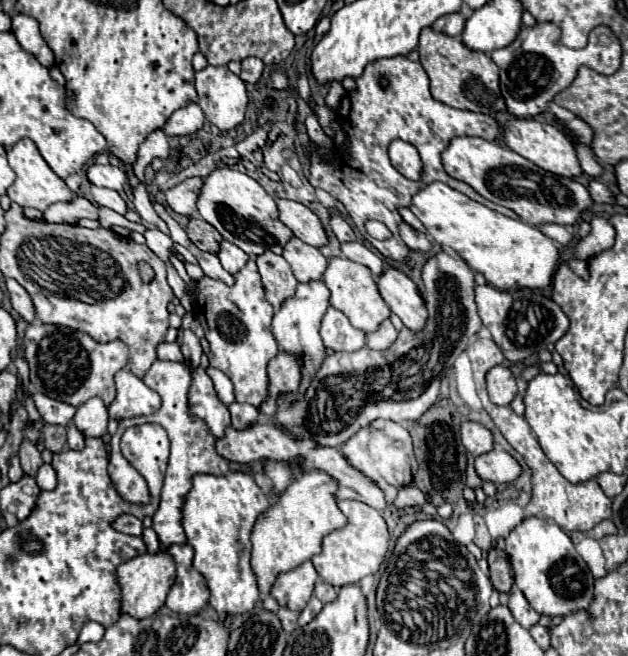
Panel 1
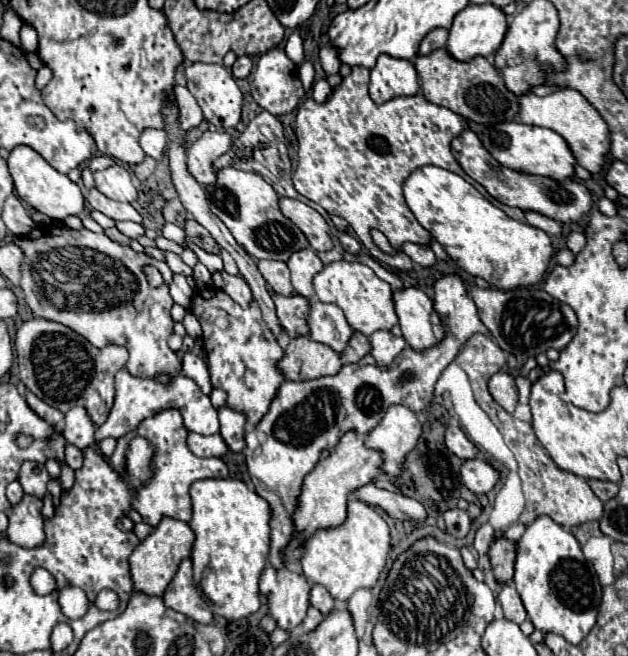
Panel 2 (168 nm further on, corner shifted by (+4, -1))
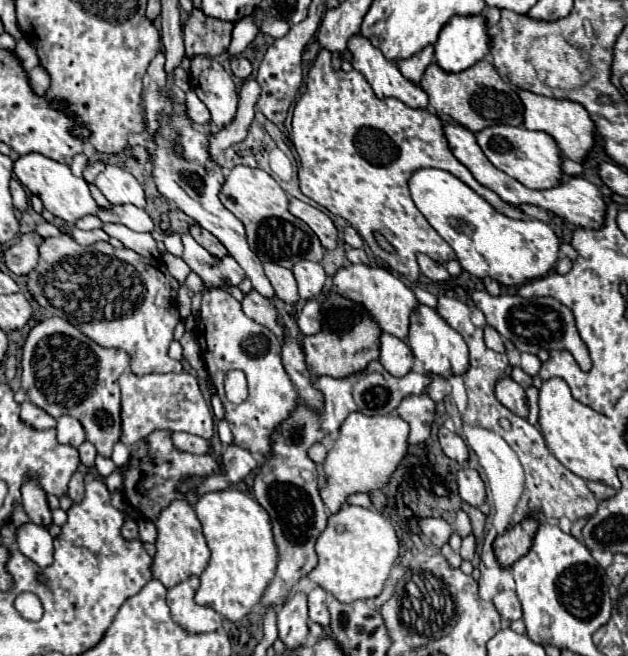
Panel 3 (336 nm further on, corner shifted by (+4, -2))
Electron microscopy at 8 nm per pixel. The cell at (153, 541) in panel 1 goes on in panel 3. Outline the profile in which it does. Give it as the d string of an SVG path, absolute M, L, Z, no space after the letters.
M140 519L138 529L140 529L140 541L142 543L154 543L156 541L156 527L150 519Z

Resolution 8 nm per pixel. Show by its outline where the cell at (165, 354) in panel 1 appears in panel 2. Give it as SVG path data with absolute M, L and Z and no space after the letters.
M186 352L186 354L184 354L180 374L184 374L184 376L188 376L188 378L196 380L196 382L202 386L202 390L204 390L206 394L210 394L212 384L210 384L208 368L206 368L206 364L204 364L196 354L192 354L192 352Z

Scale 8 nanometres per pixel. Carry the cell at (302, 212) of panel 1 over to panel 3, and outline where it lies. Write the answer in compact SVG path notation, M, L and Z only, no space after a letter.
M290 199L290 213L298 219L302 219L320 239L320 243L326 247L326 249L334 249L336 247L336 239L338 239L338 231L330 219L328 213L324 213L322 209L310 205L310 203L304 203L300 199Z

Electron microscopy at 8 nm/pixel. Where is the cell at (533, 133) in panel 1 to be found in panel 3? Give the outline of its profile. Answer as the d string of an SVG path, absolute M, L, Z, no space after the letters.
M492 125L482 129L480 133L480 149L488 157L488 161L520 181L528 189L550 189L560 183L560 149L556 141L544 131L530 131L526 127L510 127L510 125Z

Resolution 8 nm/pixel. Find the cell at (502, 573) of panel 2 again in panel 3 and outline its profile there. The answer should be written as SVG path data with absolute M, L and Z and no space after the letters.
M534 515L512 525L502 537L494 541L494 553L502 567L512 567L514 561L524 557L530 551L534 533L538 529L538 519Z

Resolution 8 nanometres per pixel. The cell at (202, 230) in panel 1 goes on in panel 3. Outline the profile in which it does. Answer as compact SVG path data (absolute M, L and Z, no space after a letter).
M192 225L190 227L190 235L206 249L206 251L210 251L214 257L218 257L218 259L222 259L224 255L228 255L228 251L226 251L226 247L210 233L210 231L206 231L206 229L202 229L200 225Z

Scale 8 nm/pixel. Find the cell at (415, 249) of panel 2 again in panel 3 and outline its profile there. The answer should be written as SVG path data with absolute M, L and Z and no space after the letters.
M418 255L418 265L420 265L422 273L432 281L448 281L450 279L450 273L446 271L446 267L432 261L428 255Z

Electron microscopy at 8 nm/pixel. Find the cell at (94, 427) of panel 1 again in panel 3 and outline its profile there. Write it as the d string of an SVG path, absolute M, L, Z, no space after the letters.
M62 415L56 425L56 439L62 445L80 447L86 441L86 433L84 433L84 427L80 425L78 419L74 419L70 415Z

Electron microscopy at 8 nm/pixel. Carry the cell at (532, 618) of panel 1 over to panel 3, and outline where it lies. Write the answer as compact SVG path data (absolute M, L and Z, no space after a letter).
M500 591L496 597L494 597L494 607L498 609L500 617L504 621L516 621L516 619L522 619L522 609L520 609L520 601L516 597L514 591Z

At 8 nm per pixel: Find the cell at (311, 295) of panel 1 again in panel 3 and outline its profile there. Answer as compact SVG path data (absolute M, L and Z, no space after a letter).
M172 85L164 87L164 97L168 103L176 103L182 109L176 111L168 105L160 117L160 127L152 137L154 149L150 153L150 163L152 163L152 179L156 183L156 189L160 191L162 197L166 197L168 201L174 201L180 211L184 211L200 227L210 231L228 249L228 253L246 271L254 289L260 295L264 295L268 299L274 297L274 289L272 289L268 277L264 275L260 259L250 251L250 247L246 243L246 231L244 231L242 221L238 221L238 217L234 217L218 199L220 187L224 183L224 173L222 173L222 167L218 165L218 161L214 157L210 157L210 137L192 127L192 119L186 113L186 99L182 95L178 95Z

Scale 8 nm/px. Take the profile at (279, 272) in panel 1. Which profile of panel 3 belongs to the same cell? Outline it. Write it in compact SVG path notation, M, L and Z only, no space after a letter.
M264 263L264 271L266 271L278 299L282 299L284 303L296 303L298 301L296 281L294 281L294 275L290 269L284 269L276 263Z

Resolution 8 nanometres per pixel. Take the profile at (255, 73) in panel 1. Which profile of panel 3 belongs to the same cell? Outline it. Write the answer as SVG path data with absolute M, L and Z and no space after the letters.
M246 57L232 59L230 65L232 65L232 73L234 73L236 77L240 77L240 79L248 79L250 73L252 73L252 65L250 65L250 61L248 61Z

